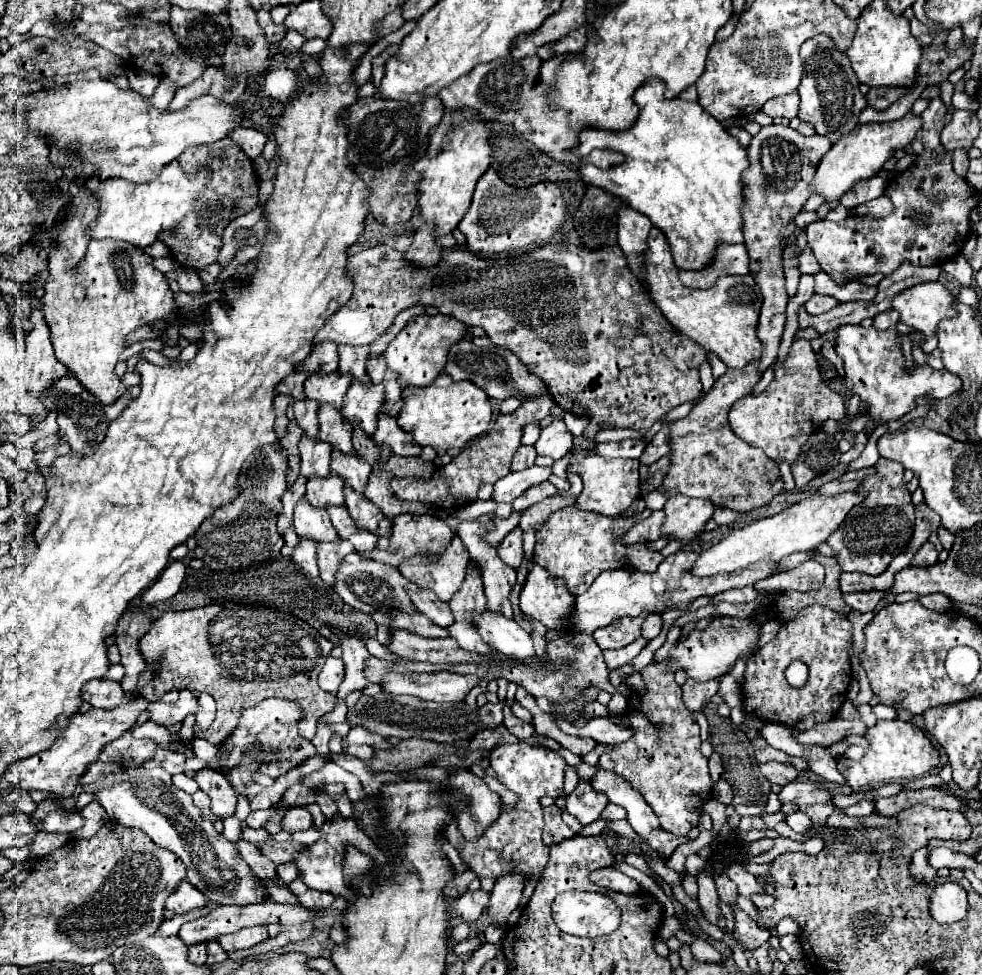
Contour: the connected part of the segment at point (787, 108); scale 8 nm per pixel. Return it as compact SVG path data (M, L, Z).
M791 93L785 97L775 97L771 101L767 101L763 105L763 113L767 113L769 117L785 117L785 119L793 119L797 117L797 107L799 107L799 95Z

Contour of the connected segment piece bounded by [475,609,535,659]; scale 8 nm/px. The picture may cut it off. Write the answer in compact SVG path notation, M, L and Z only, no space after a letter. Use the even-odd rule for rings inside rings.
M479 613L475 617L475 627L487 645L497 649L503 655L511 655L517 659L533 657L533 641L525 629L521 629L513 619L503 617L503 613Z

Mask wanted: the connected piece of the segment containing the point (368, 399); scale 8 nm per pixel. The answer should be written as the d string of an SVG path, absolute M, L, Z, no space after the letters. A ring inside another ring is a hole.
M353 381L345 395L341 413L351 421L352 427L359 426L372 437L381 403L383 403L383 385L365 387L365 385L359 385L359 381Z

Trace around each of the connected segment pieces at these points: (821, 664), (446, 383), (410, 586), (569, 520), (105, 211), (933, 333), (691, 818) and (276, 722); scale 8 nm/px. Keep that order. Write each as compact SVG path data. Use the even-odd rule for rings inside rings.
M823 605L805 607L793 621L781 627L773 641L747 659L741 681L745 713L765 723L787 725L795 731L807 731L815 723L837 717L851 683L851 647L853 635L847 617ZM791 661L803 661L809 667L809 679L799 689L791 687L785 679L785 669Z
M441 373L431 385L403 391L403 407L397 415L401 429L413 435L415 443L433 447L435 451L447 451L451 447L463 447L473 437L487 431L491 423L491 403L483 389L471 381L453 381L447 373Z
M351 553L347 557L343 557L343 561L339 563L339 569L335 573L335 585L333 585L335 593L349 603L355 609L361 609L365 613L389 613L393 609L401 609L401 611L415 611L411 599L409 599L409 591L417 591L419 587L411 581L407 581L397 567L393 565L385 565L385 563L377 563L373 559L361 557L357 553Z
M567 507L551 513L547 521L543 523L543 529L537 531L537 543L535 543L535 555L533 561L547 571L551 571L555 577L561 577L565 585L571 591L571 581L587 581L587 577L597 577L597 573L603 573L607 569L637 569L637 571L655 571L659 563L663 561L661 553L647 551L643 543L625 547L621 543L621 537L639 521L649 517L649 509L641 515L627 517L627 519L613 519L599 513L585 513L577 507ZM627 555L627 563L621 565L621 557Z
M171 163L163 173L147 183L131 183L123 179L99 179L97 175L87 179L87 187L101 201L99 217L87 227L91 239L123 239L141 249L153 245L163 229L171 229L187 213L187 205L193 205L197 193L207 183L209 169L199 169L195 179L189 179L179 163Z
M921 283L915 285L903 293L899 293L893 299L893 309L901 313L901 321L915 327L917 331L923 331L925 335L925 343L923 343L923 351L931 353L937 345L937 325L947 319L947 317L955 317L955 295L951 295L951 291L941 285L941 283Z
M651 663L641 671L647 691L633 693L627 709L635 735L629 741L615 745L613 751L603 753L599 767L627 777L627 781L643 793L651 809L655 809L661 829L673 835L687 835L697 825L703 805L711 799L713 781L709 777L707 759L699 751L699 725L683 705L681 687L673 681L673 673L663 671L667 671L665 663Z
M265 699L257 707L243 711L243 717L235 733L227 739L227 743L219 747L223 755L227 753L225 765L231 769L229 779L237 787L237 791L245 793L245 783L251 781L251 773L255 773L255 769L259 769L259 773L277 779L279 773L287 773L289 769L297 767L303 759L315 755L313 743L303 739L297 731L299 717L301 707L287 699Z

